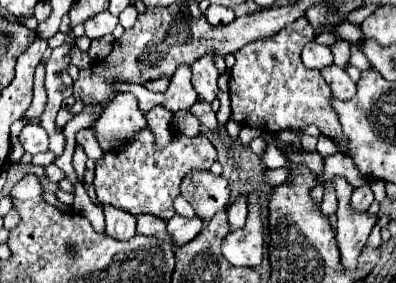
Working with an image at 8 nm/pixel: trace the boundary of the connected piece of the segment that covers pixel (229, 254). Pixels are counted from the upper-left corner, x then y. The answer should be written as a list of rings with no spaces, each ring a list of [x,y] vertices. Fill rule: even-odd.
[[[249,192],[249,212],[243,228],[231,232],[223,240],[223,256],[233,266],[259,266],[263,260],[263,222],[259,192]]]

